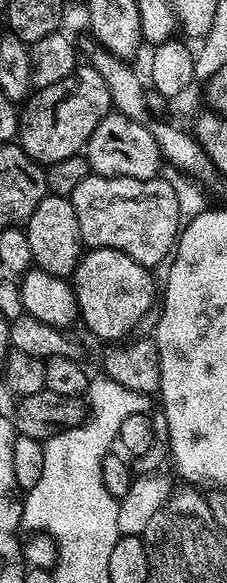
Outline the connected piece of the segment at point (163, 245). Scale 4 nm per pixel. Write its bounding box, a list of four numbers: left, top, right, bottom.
[71,175,182,267]

